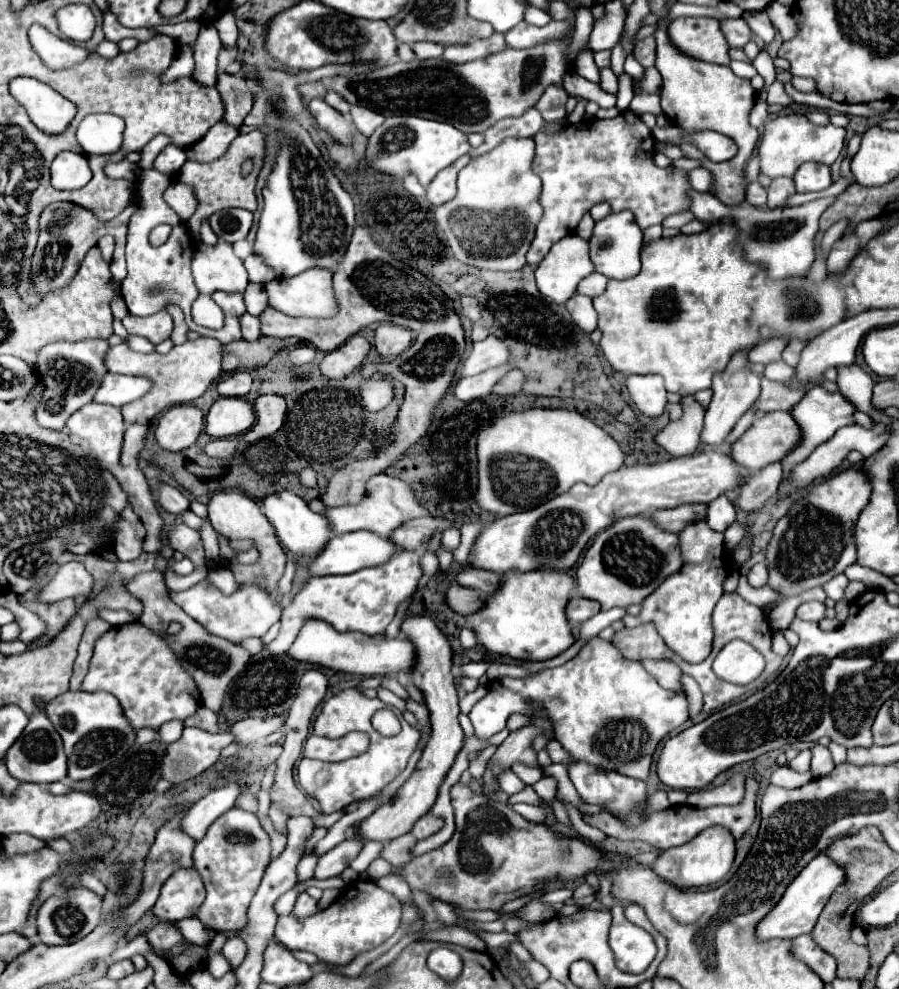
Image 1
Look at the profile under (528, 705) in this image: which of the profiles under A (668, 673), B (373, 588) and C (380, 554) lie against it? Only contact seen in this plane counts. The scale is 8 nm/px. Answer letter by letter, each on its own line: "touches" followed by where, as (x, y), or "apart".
A: touches (658, 681)
B: apart
C: apart

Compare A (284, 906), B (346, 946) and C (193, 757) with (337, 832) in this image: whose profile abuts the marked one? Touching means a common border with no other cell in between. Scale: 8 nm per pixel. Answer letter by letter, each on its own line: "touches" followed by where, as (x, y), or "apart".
A: apart
B: apart
C: apart

